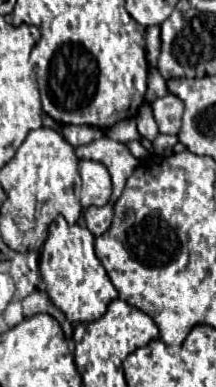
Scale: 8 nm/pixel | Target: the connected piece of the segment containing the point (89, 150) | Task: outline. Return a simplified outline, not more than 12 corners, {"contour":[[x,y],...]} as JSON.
{"contour":[[109,137],[77,147],[79,159],[101,161],[113,179],[111,203],[121,197],[137,159]]}

